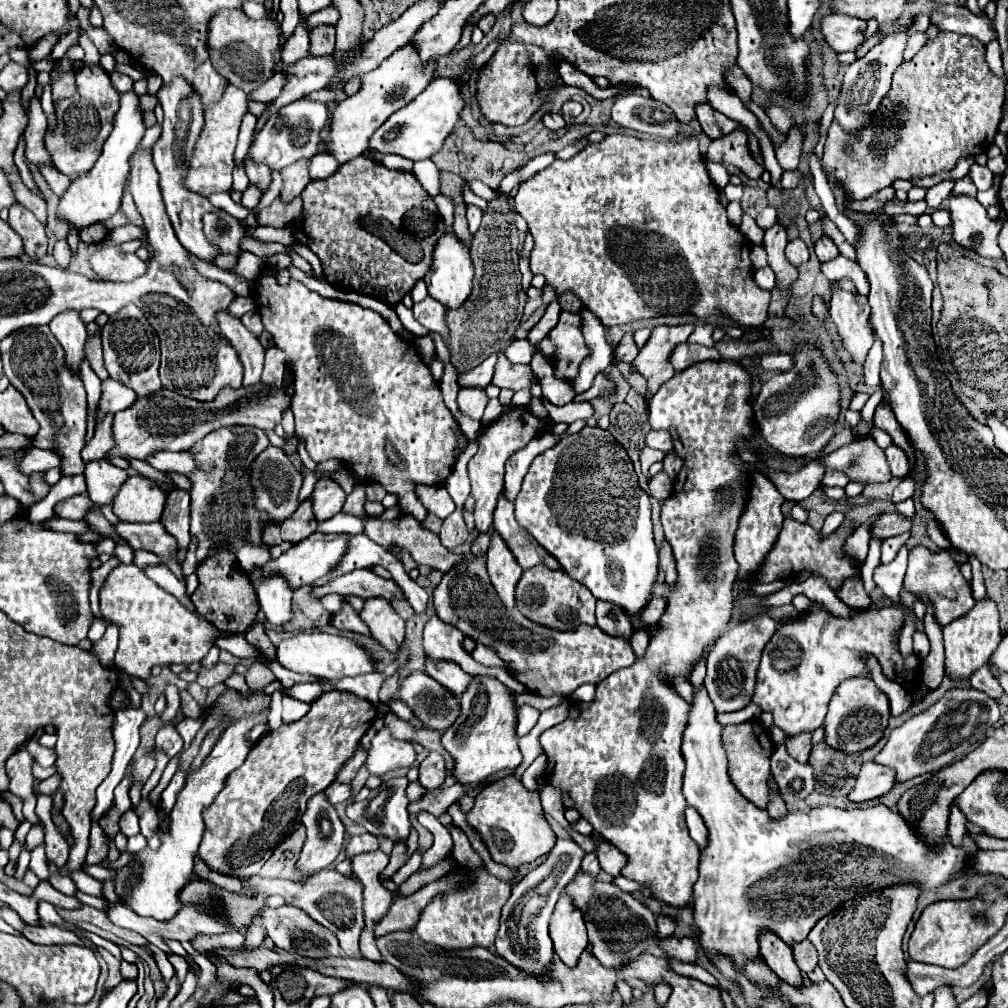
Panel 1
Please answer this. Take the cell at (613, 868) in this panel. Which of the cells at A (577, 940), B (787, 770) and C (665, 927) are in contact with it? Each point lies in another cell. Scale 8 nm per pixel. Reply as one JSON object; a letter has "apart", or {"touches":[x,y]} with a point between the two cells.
{"A":"apart","B":"apart","C":"apart"}

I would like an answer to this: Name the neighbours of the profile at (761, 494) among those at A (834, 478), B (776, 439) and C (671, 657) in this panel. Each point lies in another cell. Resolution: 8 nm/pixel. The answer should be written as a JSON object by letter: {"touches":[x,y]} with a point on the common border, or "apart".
{"A":"apart","B":"apart","C":{"touches":[738,523]}}

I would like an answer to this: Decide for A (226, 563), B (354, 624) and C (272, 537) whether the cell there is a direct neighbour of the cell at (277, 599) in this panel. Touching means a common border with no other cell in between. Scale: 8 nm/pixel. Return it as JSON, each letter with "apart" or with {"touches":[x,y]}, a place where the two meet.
{"A":{"touches":[256,595]},"B":"apart","C":"apart"}

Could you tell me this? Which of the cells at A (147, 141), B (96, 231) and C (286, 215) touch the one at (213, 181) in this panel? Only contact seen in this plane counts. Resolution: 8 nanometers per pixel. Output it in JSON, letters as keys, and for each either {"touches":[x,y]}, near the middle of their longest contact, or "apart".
{"A":"apart","B":"apart","C":"apart"}

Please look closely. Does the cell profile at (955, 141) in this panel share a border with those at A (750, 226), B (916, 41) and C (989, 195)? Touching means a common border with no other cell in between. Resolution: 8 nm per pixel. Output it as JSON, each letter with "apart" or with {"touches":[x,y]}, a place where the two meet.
{"A":"apart","B":{"touches":[915,54]},"C":"apart"}

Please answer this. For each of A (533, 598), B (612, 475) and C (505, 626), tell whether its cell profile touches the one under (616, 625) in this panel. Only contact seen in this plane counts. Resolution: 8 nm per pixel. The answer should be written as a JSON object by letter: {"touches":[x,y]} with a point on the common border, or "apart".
{"A":{"touches":[594,613]},"B":{"touches":[616,605]},"C":{"touches":[611,635]}}

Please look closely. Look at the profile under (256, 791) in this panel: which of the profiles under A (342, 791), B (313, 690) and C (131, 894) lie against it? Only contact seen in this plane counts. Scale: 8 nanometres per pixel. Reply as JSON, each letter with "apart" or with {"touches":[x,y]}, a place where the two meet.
{"A":{"touches":[329,785]},"B":{"touches":[316,698]},"C":{"touches":[215,797]}}

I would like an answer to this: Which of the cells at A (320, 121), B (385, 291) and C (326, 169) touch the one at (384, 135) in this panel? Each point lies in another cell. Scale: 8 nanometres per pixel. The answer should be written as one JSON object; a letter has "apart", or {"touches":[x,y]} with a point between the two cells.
{"A":"apart","B":{"touches":[369,157]},"C":"apart"}

